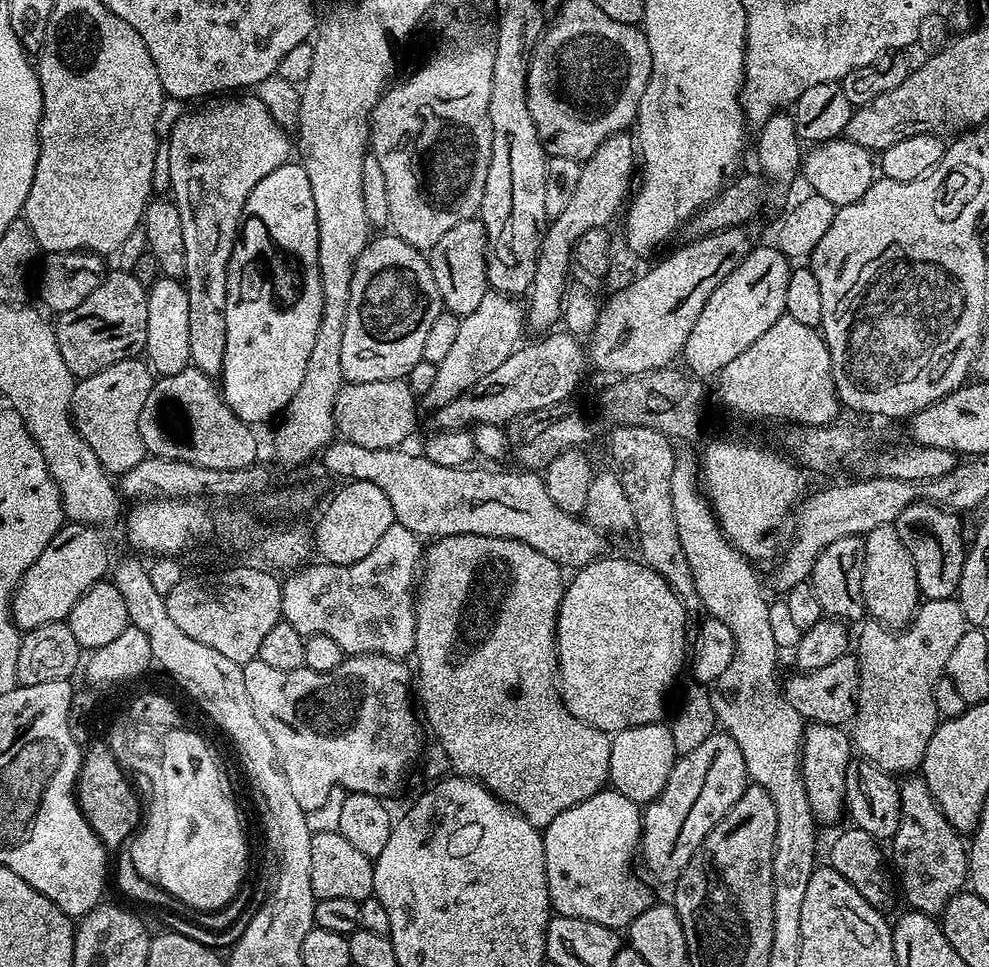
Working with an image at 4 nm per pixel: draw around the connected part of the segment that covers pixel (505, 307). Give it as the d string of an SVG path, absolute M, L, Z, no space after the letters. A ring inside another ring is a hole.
M489 290L482 302L478 302L477 308L461 319L458 339L452 343L446 358L436 365L434 383L422 398L423 407L425 404L428 410L435 410L446 406L446 402L454 402L454 398L470 390L474 382L482 382L490 370L498 370L498 366L502 366L502 362L506 362L506 358L516 351L523 332L526 332L525 305L519 299Z

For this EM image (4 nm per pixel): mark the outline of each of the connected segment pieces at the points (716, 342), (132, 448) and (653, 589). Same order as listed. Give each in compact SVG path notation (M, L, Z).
M775 246L769 248L753 247L743 261L725 280L718 285L702 306L702 314L698 314L698 322L694 322L694 330L684 343L682 360L685 360L687 371L696 378L715 377L746 346L754 346L774 322L785 315L786 282L792 273L793 265L789 257L783 256Z
M133 358L114 362L114 366L98 370L98 374L83 377L72 391L72 423L110 474L129 472L146 458L138 418L153 383L152 369L143 359Z
M606 556L591 560L584 567L575 569L573 576L576 577L573 580L571 577L567 581L556 619L556 666L560 699L570 710L570 714L574 714L574 718L578 718L598 730L615 734L627 728L642 726L643 724L655 724L665 719L664 703L668 700L668 691L671 690L672 683L679 678L680 671L683 668L685 671L686 668L686 662L684 666L684 643L688 640L688 644L690 640L690 632L688 636L688 616L690 616L690 612L689 609L685 608L680 593L675 588L670 587L666 578L662 578L662 574L658 574L647 564L637 562L635 559L633 559L634 561L619 560L616 556Z

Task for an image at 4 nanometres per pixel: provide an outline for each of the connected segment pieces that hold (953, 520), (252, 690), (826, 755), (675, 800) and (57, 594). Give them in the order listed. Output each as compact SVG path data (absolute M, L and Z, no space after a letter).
M917 502L898 514L895 526L902 546L910 550L914 574L918 574L918 590L924 600L951 600L959 593L962 566L966 555L966 536L960 529L961 517L936 504Z
M349 655L329 672L305 667L298 670L274 670L274 666L266 666L266 662L258 658L243 665L246 694L250 694L254 714L258 722L262 722L266 734L270 734L274 750L278 750L286 782L298 806L302 806L305 812L314 810L314 806L322 806L322 802L329 797L329 791L339 784L349 792L388 798L407 778L416 759L418 764L422 756L422 724L414 711L414 696L410 691L414 684L414 672L409 665L407 668L404 664L407 663L403 659L394 656Z
M811 723L805 727L801 748L801 772L806 786L807 801L817 823L830 824L843 817L845 806L846 770L852 759L849 733L839 725Z
M723 730L712 733L702 746L697 746L688 756L680 756L675 766L670 770L670 778L666 778L666 784L662 794L654 798L650 803L643 805L640 818L640 847L638 860L644 863L648 871L647 879L653 885L675 885L676 880L686 870L690 858L702 846L702 842L722 822L722 818L742 798L742 794L748 789L750 781L746 770L746 758L742 758L742 750L738 750L738 742L734 742L732 735Z
M68 522L49 542L46 550L26 570L12 593L12 621L27 630L50 622L67 621L74 602L109 575L108 544L99 527L83 522Z

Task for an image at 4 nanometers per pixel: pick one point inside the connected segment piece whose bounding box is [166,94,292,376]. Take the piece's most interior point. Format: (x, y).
(217, 153)

